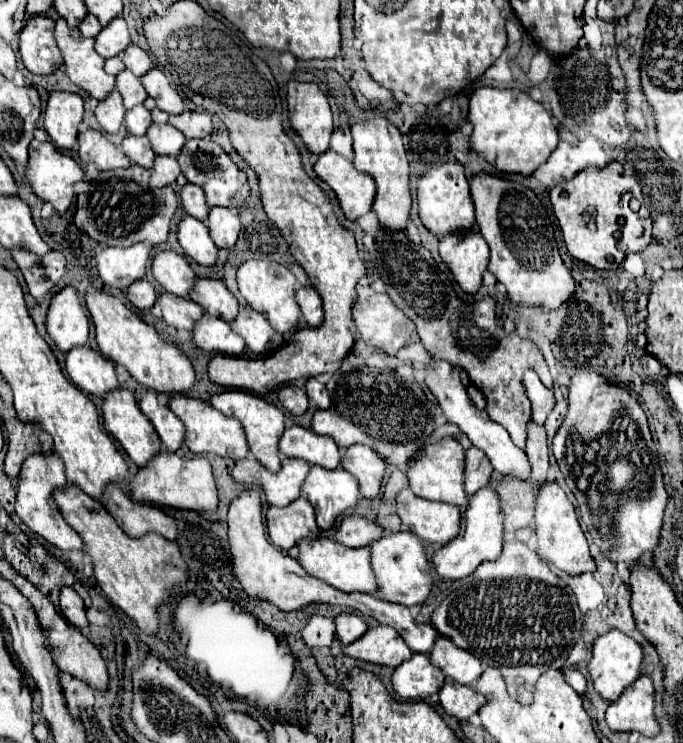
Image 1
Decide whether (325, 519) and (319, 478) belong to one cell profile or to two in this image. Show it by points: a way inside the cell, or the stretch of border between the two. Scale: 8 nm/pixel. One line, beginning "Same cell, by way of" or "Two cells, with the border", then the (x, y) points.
Same cell, by way of (322, 499)

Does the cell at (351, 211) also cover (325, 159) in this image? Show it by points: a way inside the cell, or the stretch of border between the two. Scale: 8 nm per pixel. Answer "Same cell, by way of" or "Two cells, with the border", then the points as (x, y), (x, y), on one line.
Same cell, by way of (338, 186)

